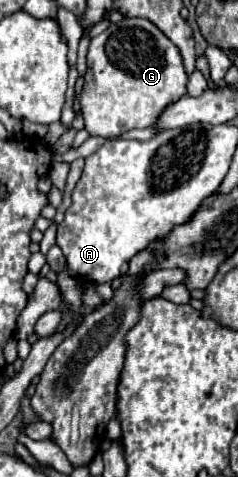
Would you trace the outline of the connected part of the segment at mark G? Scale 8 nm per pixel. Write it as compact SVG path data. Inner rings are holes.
M123 19L119 25L103 31L91 39L87 53L87 73L85 87L81 91L81 113L85 119L85 129L89 135L115 139L123 133L139 127L151 127L167 105L179 101L187 89L187 73L183 71L183 61L179 49L147 19Z

